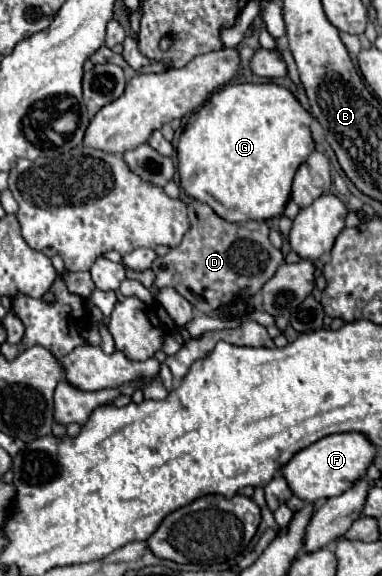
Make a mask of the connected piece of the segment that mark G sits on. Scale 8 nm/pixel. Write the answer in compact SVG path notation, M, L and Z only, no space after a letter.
M231 84L217 90L199 112L195 112L177 144L179 186L203 204L209 204L217 216L227 222L269 220L281 216L291 194L291 182L299 164L315 150L311 138L311 114L299 100L277 84Z

